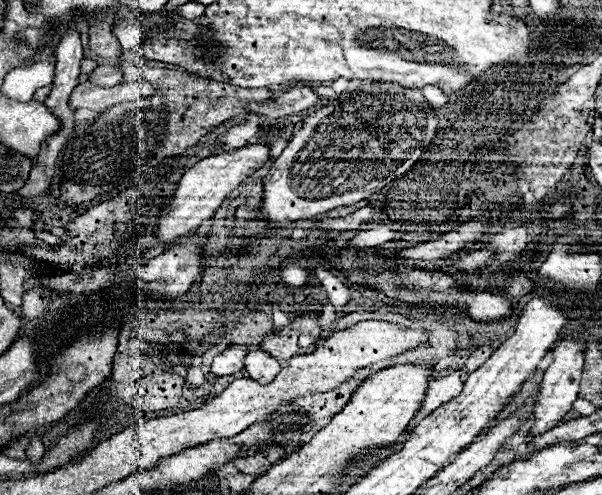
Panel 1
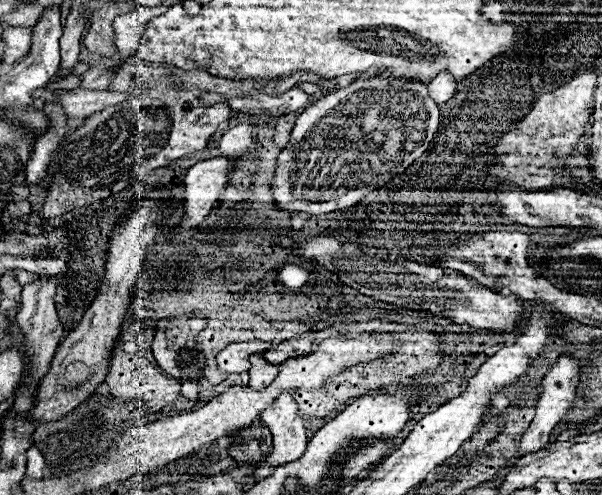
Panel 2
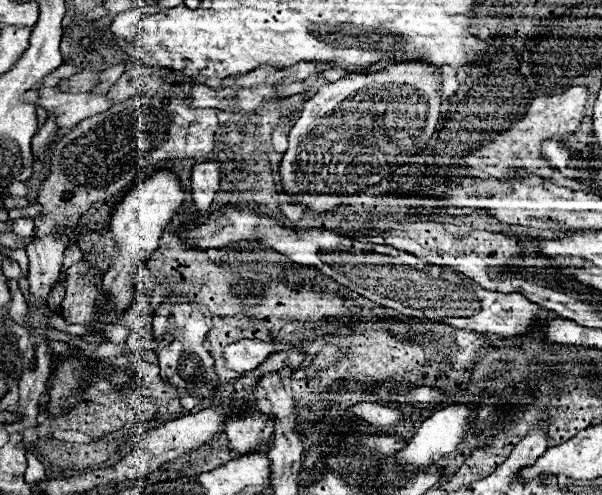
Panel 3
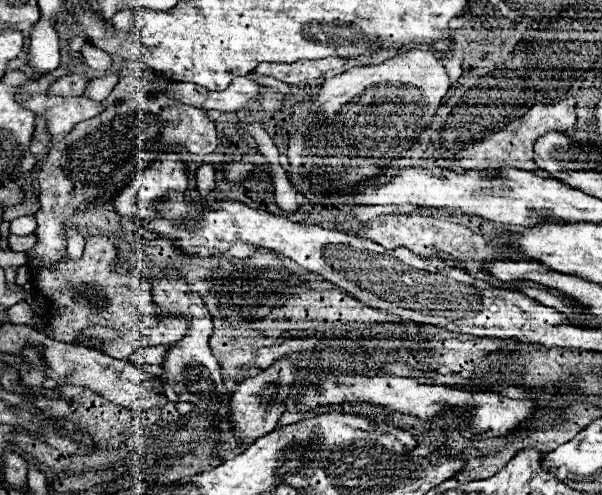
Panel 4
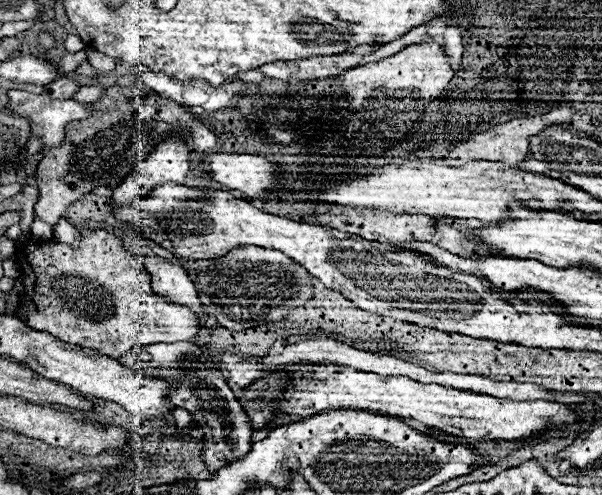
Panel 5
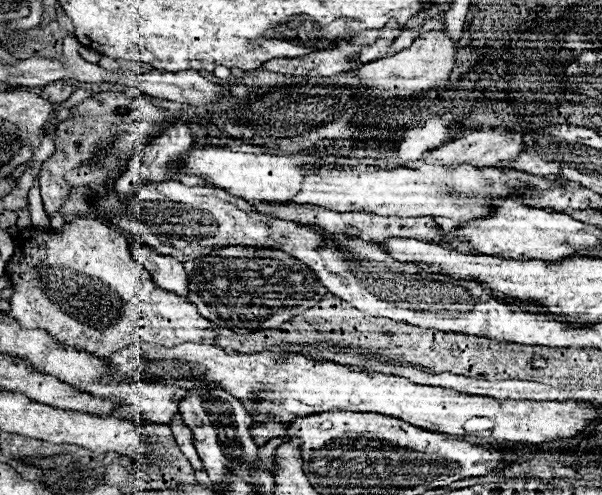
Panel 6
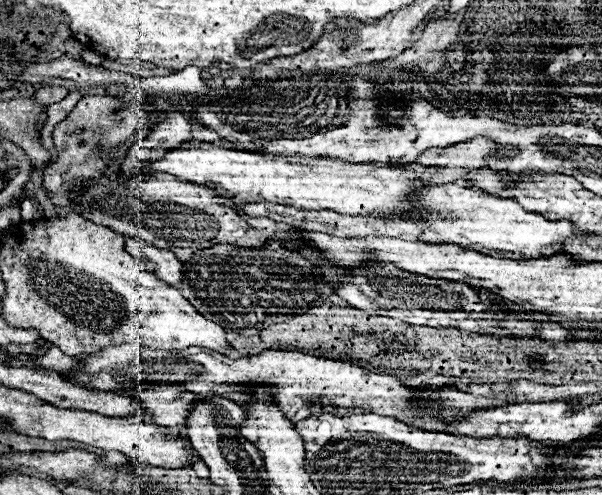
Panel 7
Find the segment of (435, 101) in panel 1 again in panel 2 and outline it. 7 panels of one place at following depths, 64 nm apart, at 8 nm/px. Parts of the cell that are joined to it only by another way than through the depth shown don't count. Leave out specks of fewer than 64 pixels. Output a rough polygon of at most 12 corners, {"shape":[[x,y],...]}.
{"shape":[[440,74],[428,84],[428,94],[438,104],[448,102],[456,92],[456,82]]}

